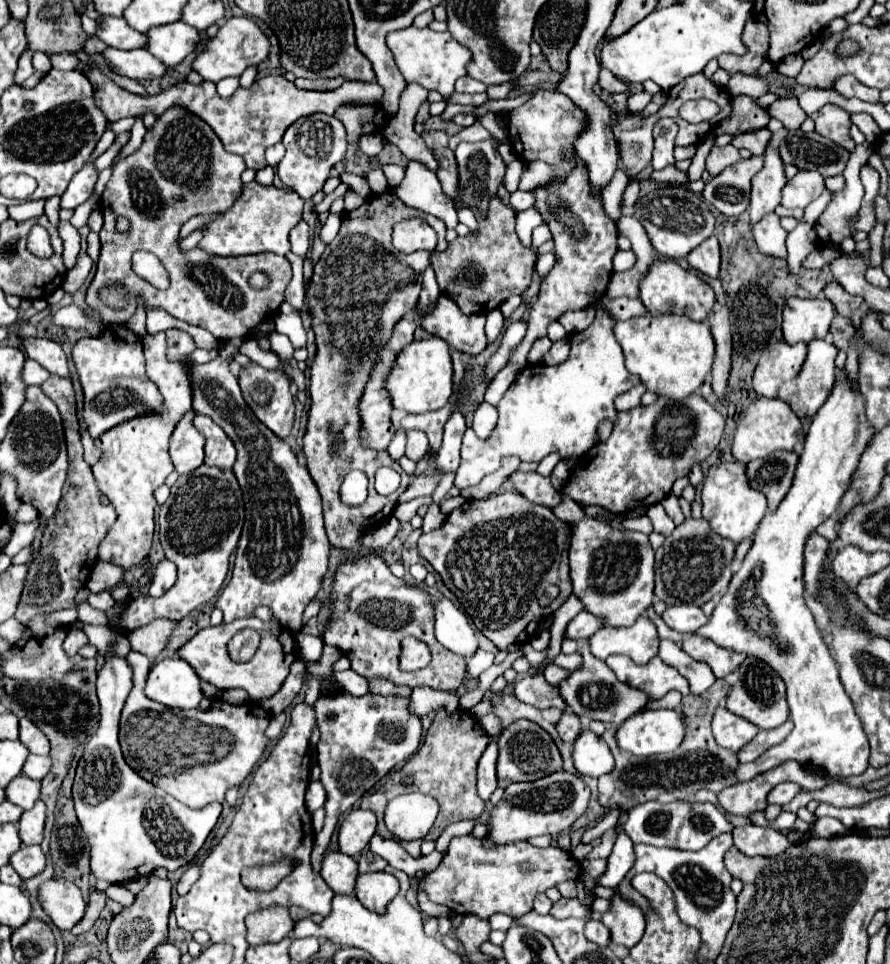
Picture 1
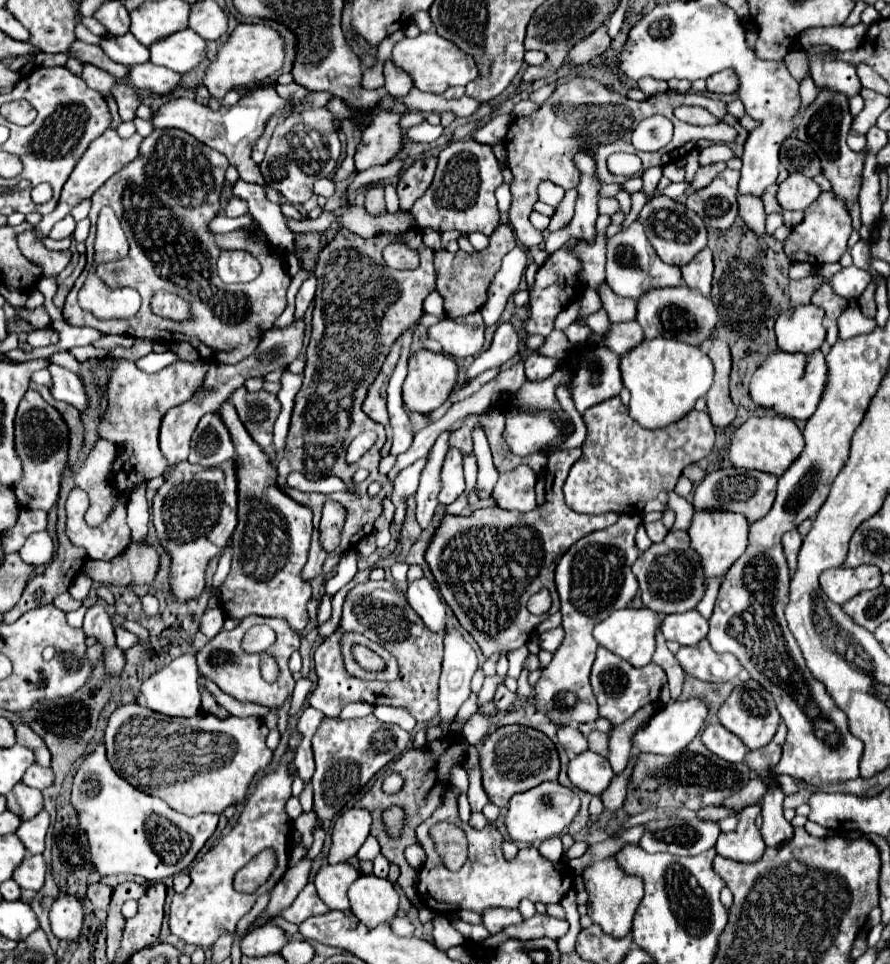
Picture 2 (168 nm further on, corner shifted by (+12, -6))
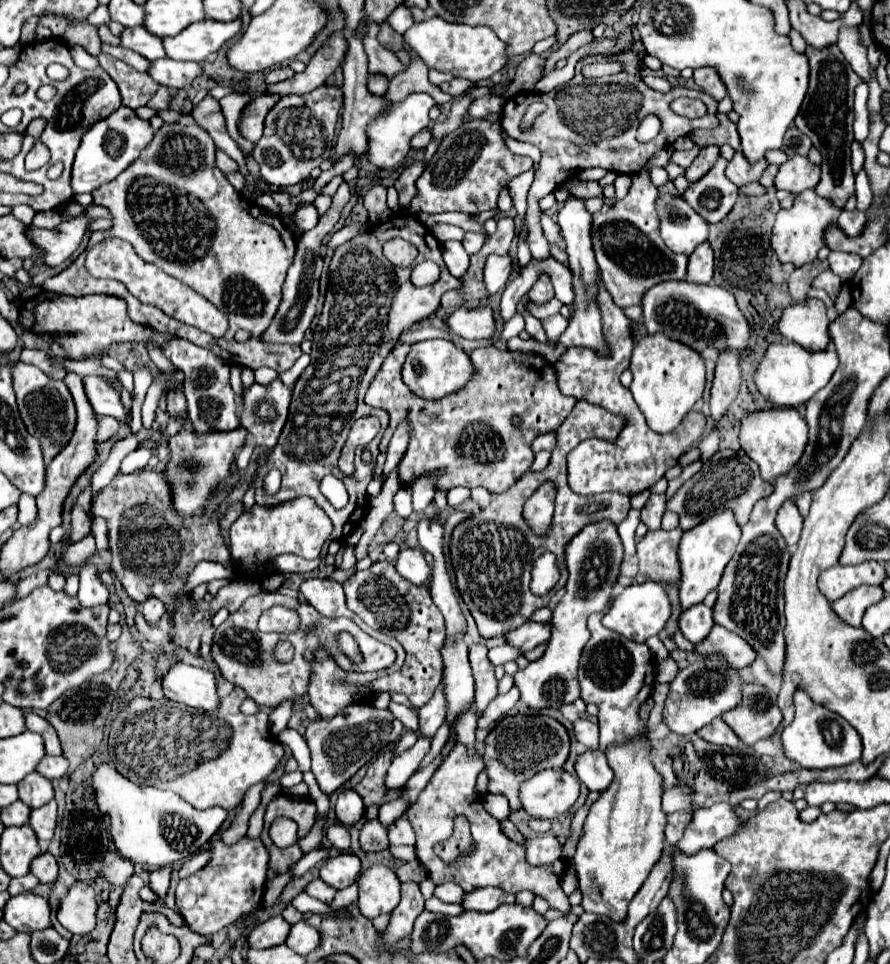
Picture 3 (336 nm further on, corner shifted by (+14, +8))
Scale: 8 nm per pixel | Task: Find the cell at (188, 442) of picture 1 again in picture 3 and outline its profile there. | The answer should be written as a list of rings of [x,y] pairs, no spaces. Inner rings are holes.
[[[343,181],[333,197],[331,207],[325,211],[325,215],[319,219],[317,227],[311,231],[305,231],[297,243],[297,253],[295,253],[295,261],[287,271],[287,279],[283,285],[283,299],[281,305],[269,325],[269,329],[265,329],[265,343],[287,343],[287,345],[299,345],[303,341],[305,331],[309,329],[313,315],[315,315],[315,303],[317,303],[317,295],[319,295],[319,277],[321,277],[321,269],[323,269],[323,257],[321,257],[321,241],[327,237],[327,233],[331,233],[331,229],[335,227],[341,209],[347,205],[351,197],[349,185]]]

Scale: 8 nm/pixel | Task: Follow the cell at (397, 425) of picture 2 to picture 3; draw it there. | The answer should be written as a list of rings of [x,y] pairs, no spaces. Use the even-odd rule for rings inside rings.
[[[401,421],[399,427],[395,429],[391,441],[389,441],[389,447],[387,447],[387,461],[385,461],[383,476],[387,479],[387,473],[399,465],[401,457],[405,455],[405,449],[409,447],[409,435],[411,435],[411,425],[409,421]]]

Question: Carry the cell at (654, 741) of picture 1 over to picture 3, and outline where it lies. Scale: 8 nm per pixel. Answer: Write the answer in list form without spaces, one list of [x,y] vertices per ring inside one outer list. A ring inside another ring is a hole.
[[[719,655],[705,657],[677,673],[677,677],[671,683],[669,695],[665,699],[661,719],[677,735],[697,733],[701,727],[711,723],[723,711],[729,711],[741,703],[741,685],[743,681],[739,679],[737,669],[729,667],[723,661],[723,657]]]

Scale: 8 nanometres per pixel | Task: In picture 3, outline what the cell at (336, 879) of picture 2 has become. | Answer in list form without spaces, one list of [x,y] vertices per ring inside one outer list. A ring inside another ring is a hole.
[[[339,853],[323,861],[319,869],[319,879],[339,891],[353,885],[359,873],[361,873],[359,857],[353,853]]]

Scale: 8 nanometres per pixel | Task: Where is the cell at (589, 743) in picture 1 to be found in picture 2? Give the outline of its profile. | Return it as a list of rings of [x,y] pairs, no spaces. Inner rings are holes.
[[[585,751],[583,755],[577,755],[569,763],[569,779],[571,783],[585,793],[591,795],[601,795],[611,779],[613,779],[613,769],[609,761],[593,751]]]

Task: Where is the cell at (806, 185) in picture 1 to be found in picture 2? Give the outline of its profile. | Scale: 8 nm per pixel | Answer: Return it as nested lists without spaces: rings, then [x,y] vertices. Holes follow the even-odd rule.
[[[791,173],[783,183],[779,183],[777,201],[783,209],[789,211],[803,211],[821,195],[819,185],[799,173]]]

